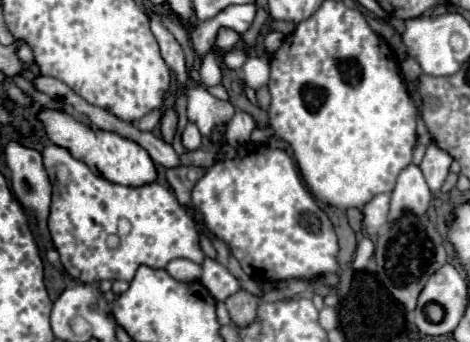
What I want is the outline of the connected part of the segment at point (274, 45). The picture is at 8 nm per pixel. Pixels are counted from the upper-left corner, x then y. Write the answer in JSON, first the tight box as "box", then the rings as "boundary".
{"box":[264,29,284,53],"boundary":[[[270,29],[270,31],[264,35],[264,47],[266,47],[266,51],[268,51],[268,53],[274,53],[274,51],[280,47],[282,39],[284,39],[284,33],[280,33],[280,31],[276,31],[276,29]]]}

